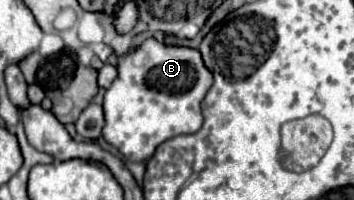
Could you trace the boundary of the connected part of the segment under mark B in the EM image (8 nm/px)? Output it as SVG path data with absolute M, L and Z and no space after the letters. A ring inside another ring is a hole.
M147 38L139 48L125 54L117 62L117 78L107 88L103 96L103 112L105 112L105 128L103 138L111 146L115 146L127 160L133 162L147 162L153 156L155 148L165 140L179 136L179 134L193 134L201 128L201 100L205 98L207 90L213 84L213 74L205 68L201 52L195 48L185 46L167 46L157 42L155 38Z

